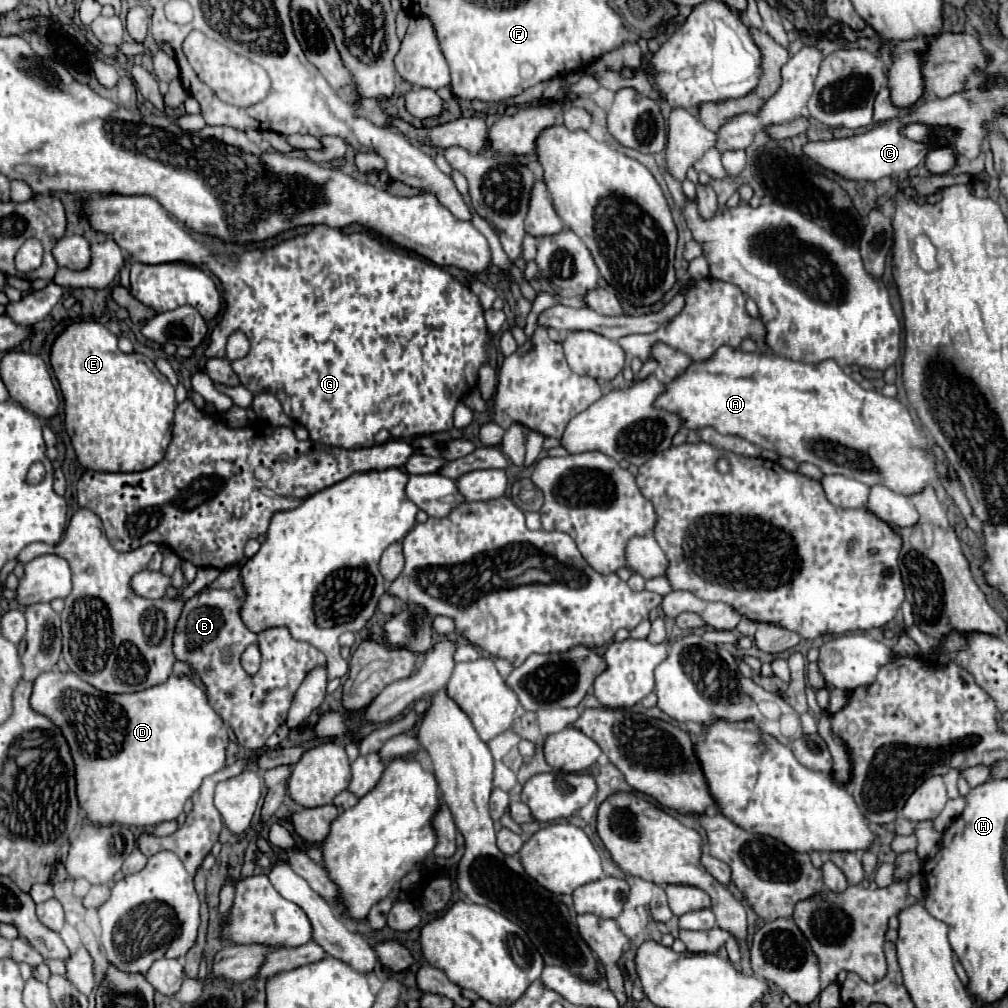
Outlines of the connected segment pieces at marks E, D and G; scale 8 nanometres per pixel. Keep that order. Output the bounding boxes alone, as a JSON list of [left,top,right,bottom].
[[50,322,176,472],[30,670,228,826],[86,196,498,450]]

